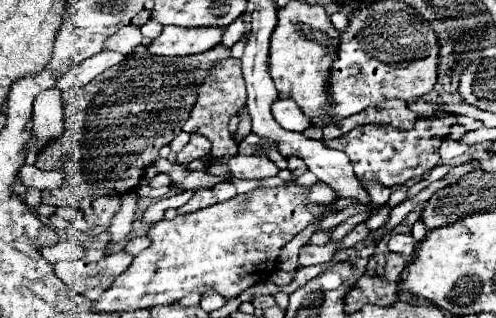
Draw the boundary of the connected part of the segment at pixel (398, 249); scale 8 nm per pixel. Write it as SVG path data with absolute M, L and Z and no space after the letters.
M396 233L388 241L388 249L392 253L400 253L404 257L410 257L414 253L414 247L416 247L416 241L412 239L410 233Z

